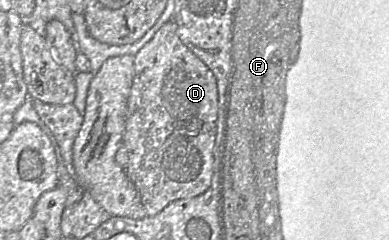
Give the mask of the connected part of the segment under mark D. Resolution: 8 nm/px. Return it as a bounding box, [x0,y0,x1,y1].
[123,20,222,217]

